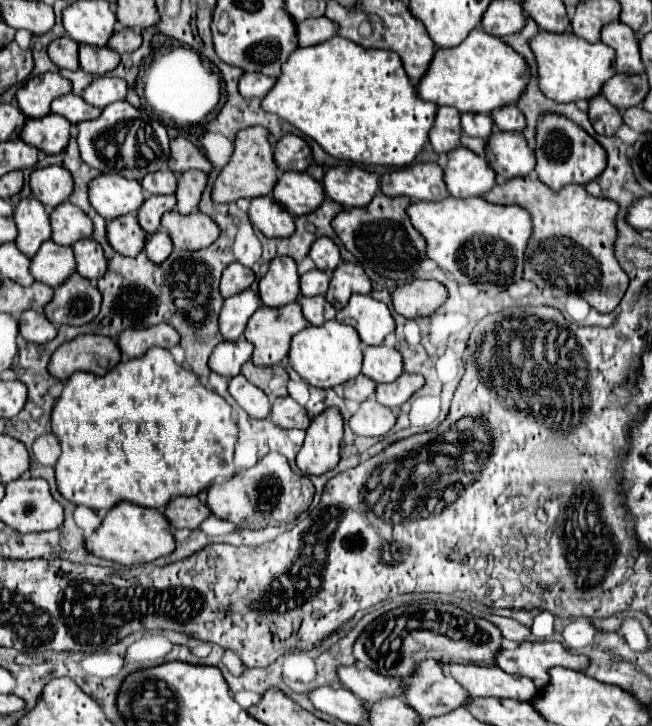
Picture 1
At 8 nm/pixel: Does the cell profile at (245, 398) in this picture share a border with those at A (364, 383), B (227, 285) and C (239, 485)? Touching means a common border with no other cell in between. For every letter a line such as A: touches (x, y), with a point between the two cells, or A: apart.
A: apart
B: apart
C: apart

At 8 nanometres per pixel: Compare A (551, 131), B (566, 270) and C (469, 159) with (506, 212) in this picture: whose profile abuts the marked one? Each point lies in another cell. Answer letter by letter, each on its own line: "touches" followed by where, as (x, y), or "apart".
A: apart
B: touches (519, 206)
C: touches (467, 197)

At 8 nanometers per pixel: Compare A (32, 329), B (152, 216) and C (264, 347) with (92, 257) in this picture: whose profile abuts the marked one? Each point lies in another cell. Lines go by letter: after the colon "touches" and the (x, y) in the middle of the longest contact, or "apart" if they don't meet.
A: apart
B: apart
C: apart

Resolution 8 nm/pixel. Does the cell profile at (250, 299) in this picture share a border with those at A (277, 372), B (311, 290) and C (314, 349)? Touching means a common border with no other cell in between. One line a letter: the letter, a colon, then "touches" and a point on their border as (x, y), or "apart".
A: apart
B: apart
C: apart

